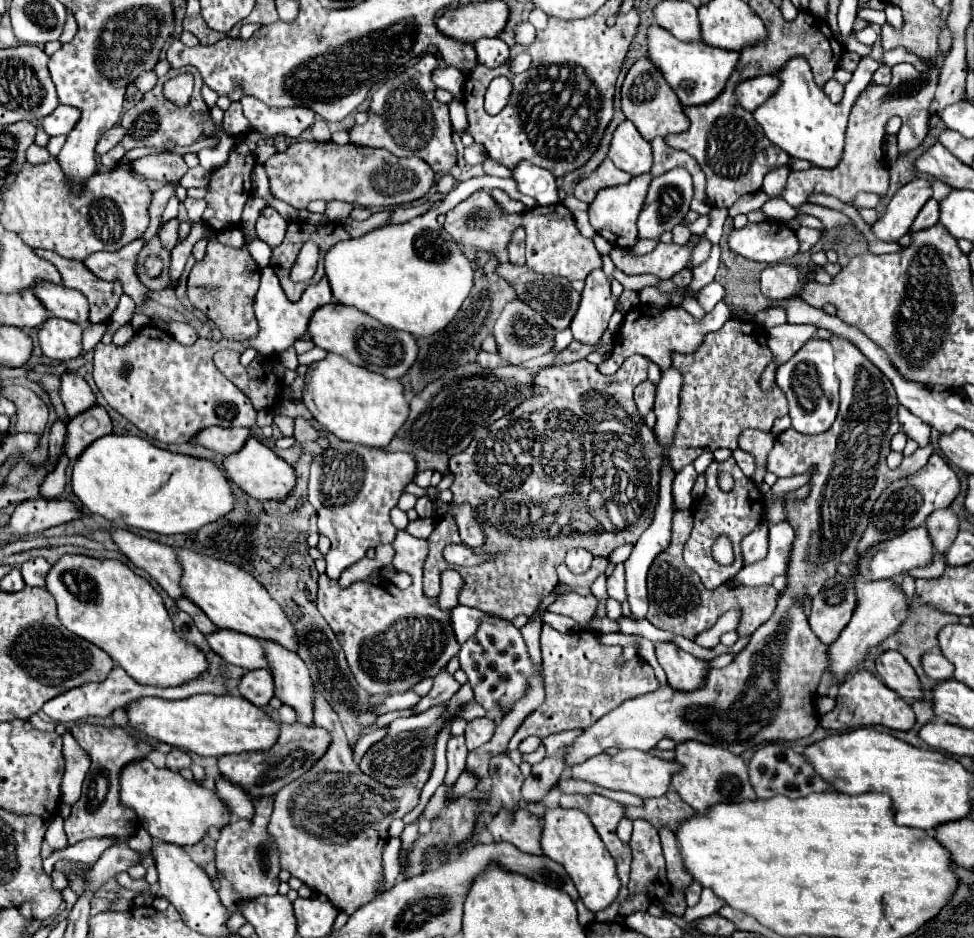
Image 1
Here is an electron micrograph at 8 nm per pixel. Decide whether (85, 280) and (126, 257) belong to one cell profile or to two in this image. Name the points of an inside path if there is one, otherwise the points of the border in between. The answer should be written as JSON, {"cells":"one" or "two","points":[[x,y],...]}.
{"cells":"two","points":[[84,262],[84,265],[96,277],[109,282],[120,281],[124,288],[124,294]]}

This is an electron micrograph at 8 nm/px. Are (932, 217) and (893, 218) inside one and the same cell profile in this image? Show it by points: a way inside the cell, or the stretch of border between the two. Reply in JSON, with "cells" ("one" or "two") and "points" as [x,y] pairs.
{"cells":"two","points":[[911,232],[911,226],[916,215],[926,204],[926,201],[932,198]]}

